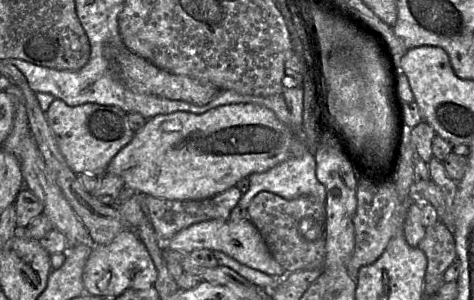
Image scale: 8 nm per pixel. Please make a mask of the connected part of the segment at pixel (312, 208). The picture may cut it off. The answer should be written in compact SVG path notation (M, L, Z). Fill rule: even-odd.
M261 191L247 209L249 220L262 235L270 253L286 272L322 268L326 256L327 217L325 204L311 196L287 200Z

